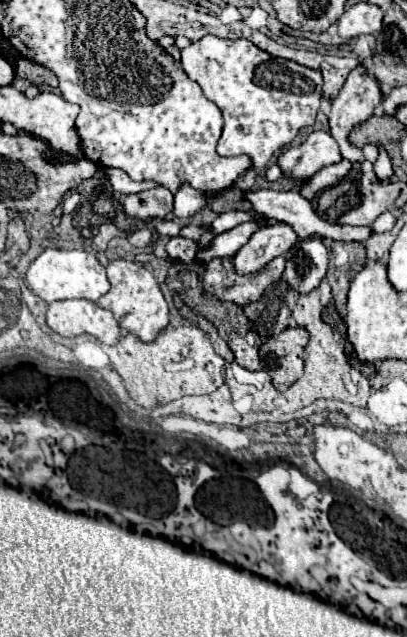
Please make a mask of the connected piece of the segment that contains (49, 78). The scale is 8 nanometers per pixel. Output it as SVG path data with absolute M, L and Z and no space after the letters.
M19 59L17 63L17 77L31 81L33 85L49 85L49 87L57 87L57 77L45 69L43 65L37 65L29 59Z

